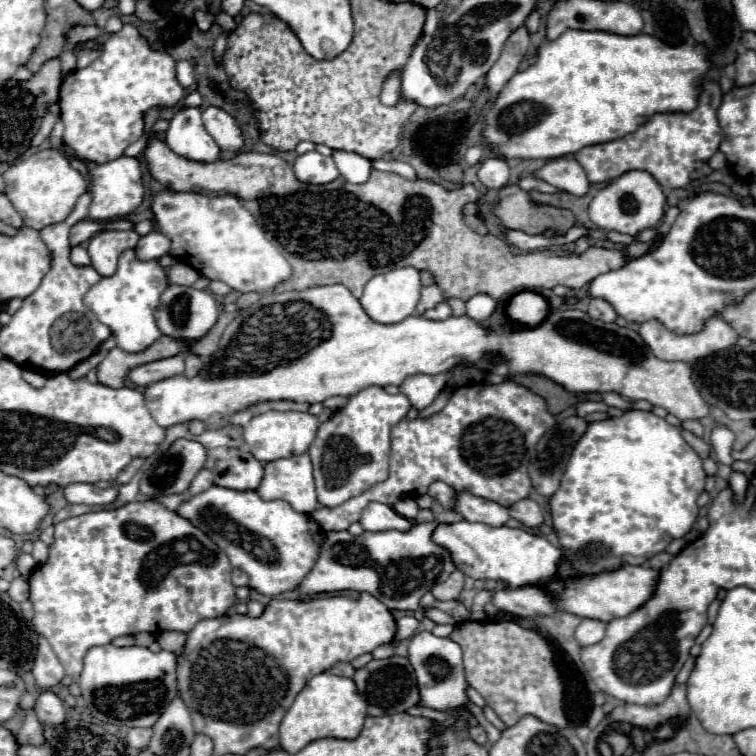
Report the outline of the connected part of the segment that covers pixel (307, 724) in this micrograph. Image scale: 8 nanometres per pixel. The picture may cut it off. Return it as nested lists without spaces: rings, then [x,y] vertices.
[[[322,672],[304,686],[304,690],[296,696],[294,704],[286,712],[280,724],[280,746],[286,752],[294,754],[300,752],[306,744],[326,736],[334,736],[340,740],[354,740],[354,736],[362,732],[364,720],[366,720],[366,700],[362,700],[362,694],[358,692],[354,680]]]

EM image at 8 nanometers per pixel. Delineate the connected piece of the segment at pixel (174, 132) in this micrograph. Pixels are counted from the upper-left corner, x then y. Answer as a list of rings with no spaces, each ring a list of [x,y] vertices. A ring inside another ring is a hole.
[[[184,106],[176,110],[164,140],[176,154],[188,160],[214,162],[220,158],[220,148],[202,124],[200,106]]]

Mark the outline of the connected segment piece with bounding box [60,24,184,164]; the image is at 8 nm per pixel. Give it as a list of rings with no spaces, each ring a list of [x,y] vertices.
[[[126,24],[102,44],[102,56],[62,80],[60,108],[64,120],[64,142],[82,160],[114,160],[142,136],[142,116],[152,106],[176,106],[184,88],[176,80],[176,62],[166,52],[154,52],[138,30]]]

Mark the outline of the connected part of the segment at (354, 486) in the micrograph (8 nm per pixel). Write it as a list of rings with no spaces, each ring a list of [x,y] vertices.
[[[366,388],[350,396],[344,408],[320,424],[308,456],[314,466],[314,482],[322,506],[340,506],[386,480],[390,468],[390,434],[408,410],[410,402],[406,396],[392,396],[384,392],[384,388]]]

